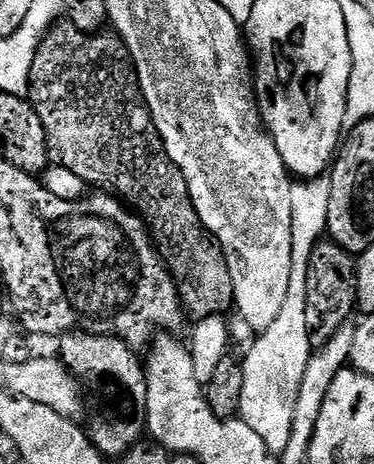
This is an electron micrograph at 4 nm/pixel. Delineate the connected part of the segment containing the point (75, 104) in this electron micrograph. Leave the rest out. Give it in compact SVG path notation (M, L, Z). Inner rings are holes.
M66 22L56 23L35 52L27 96L37 118L41 118L47 139L45 151L51 155L50 163L57 168L73 170L84 185L91 187L92 184L95 187L92 189L126 202L145 218L155 249L175 283L184 313L194 321L220 315L224 311L222 308L235 299L223 247L201 222L191 201L187 179L165 150L143 97L135 64L122 38L111 30L82 32Z

